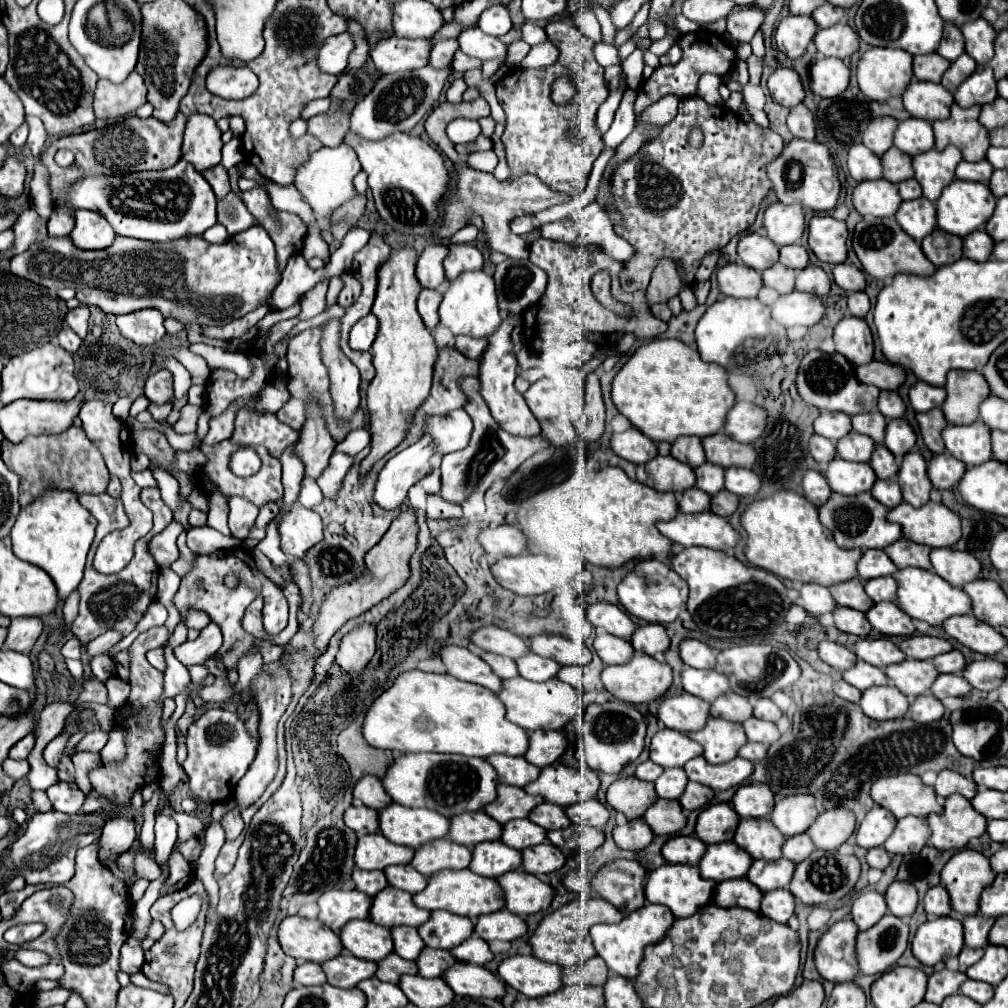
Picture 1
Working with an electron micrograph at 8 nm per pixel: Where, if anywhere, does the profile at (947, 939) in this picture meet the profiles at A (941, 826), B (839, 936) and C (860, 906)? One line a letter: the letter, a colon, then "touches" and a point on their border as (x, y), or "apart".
A: apart
B: apart
C: apart

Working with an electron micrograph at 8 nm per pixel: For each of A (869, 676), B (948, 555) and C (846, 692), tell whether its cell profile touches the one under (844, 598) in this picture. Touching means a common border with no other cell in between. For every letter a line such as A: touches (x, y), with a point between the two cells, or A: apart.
A: apart
B: apart
C: apart

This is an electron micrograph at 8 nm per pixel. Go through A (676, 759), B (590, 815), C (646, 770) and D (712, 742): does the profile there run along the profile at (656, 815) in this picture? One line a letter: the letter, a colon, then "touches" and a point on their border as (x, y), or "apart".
A: apart
B: apart
C: apart
D: apart

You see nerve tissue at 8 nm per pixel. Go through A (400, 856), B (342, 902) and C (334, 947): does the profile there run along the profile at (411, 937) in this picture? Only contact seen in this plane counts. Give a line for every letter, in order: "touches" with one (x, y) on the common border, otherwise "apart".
A: apart
B: apart
C: apart

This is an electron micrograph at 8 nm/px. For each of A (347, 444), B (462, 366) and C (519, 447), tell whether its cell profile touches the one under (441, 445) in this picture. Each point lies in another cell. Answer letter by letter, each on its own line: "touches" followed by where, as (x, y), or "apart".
A: apart
B: touches (445, 414)
C: touches (469, 438)

